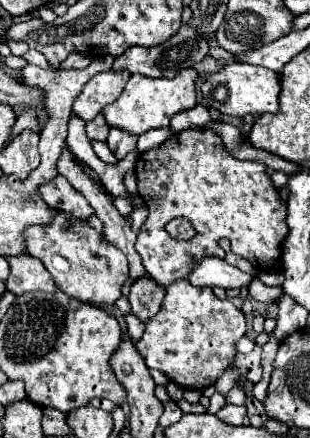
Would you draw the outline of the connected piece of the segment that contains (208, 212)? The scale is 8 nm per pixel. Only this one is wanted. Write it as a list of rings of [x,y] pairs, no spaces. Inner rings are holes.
[[[200,127],[200,129],[186,129],[176,135],[172,135],[166,143],[162,143],[156,149],[150,149],[138,157],[138,163],[134,167],[136,179],[138,179],[138,193],[148,205],[148,219],[142,225],[136,241],[136,251],[142,257],[142,265],[146,267],[148,275],[162,287],[168,287],[176,279],[182,279],[190,273],[194,257],[224,257],[224,251],[216,245],[218,239],[226,237],[232,243],[232,253],[248,259],[258,271],[268,271],[268,273],[280,273],[282,271],[282,243],[288,235],[288,225],[286,225],[286,203],[282,201],[278,189],[272,185],[266,165],[260,161],[238,161],[234,159],[220,135],[210,129],[210,127]],[[176,217],[186,217],[196,235],[188,241],[172,239],[166,231],[164,225]]]

